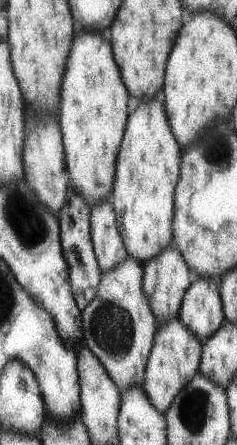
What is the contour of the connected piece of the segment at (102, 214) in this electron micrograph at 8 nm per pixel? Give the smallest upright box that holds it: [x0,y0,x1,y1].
[89,201,127,273]

